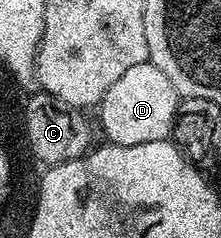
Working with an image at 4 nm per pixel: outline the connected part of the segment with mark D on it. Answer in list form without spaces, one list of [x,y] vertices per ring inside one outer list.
[[[150,61],[135,64],[135,68],[130,68],[124,76],[119,76],[119,80],[115,80],[115,84],[111,84],[111,88],[107,88],[107,92],[101,97],[101,130],[115,146],[164,142],[172,135],[178,101],[177,89],[173,87],[171,80],[167,80],[167,76],[163,76],[163,72],[159,72],[159,68],[155,68]]]

